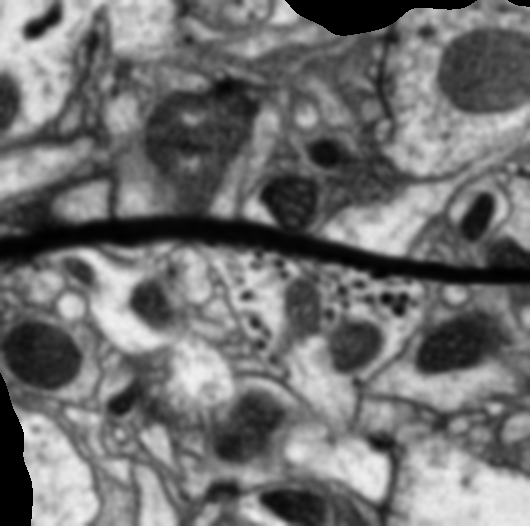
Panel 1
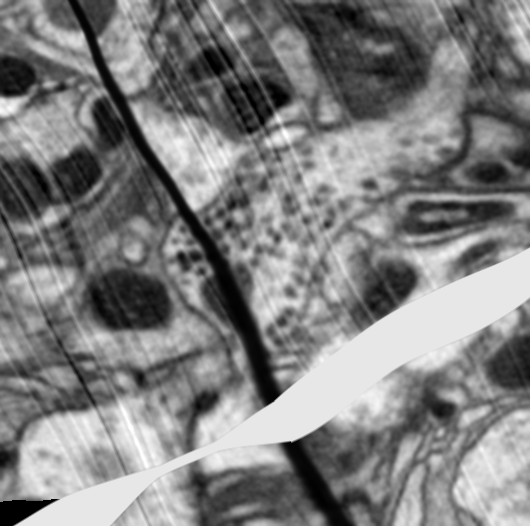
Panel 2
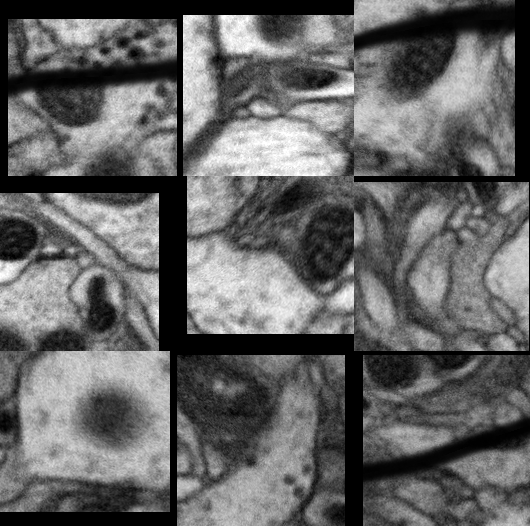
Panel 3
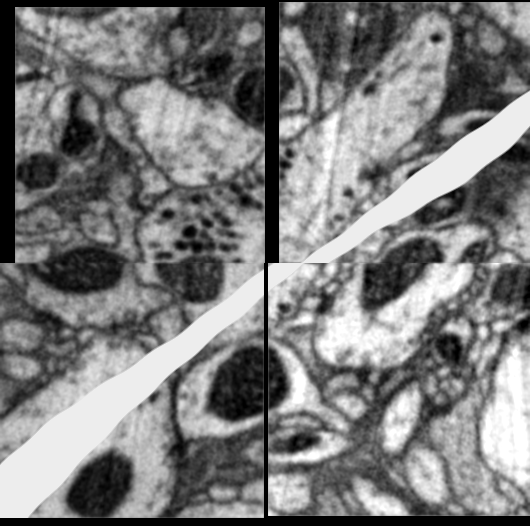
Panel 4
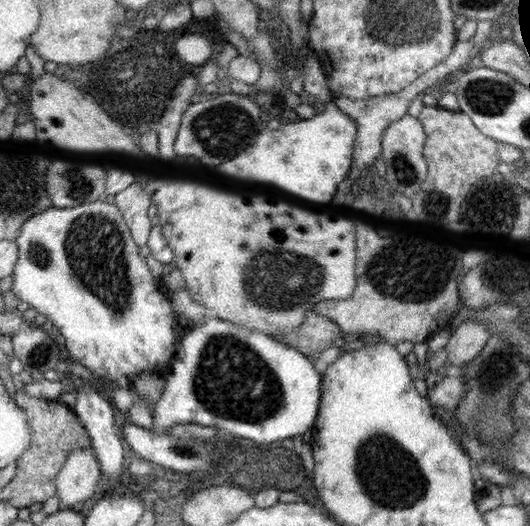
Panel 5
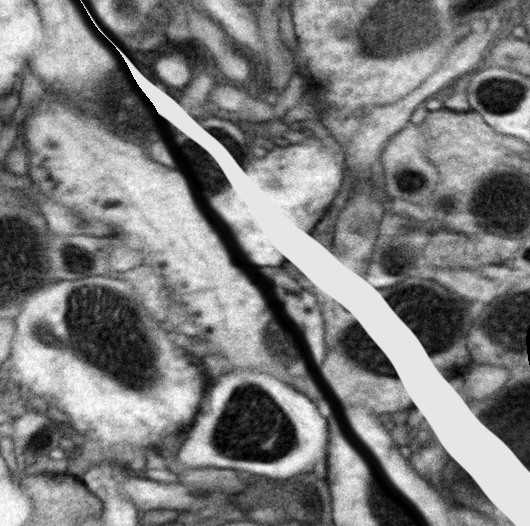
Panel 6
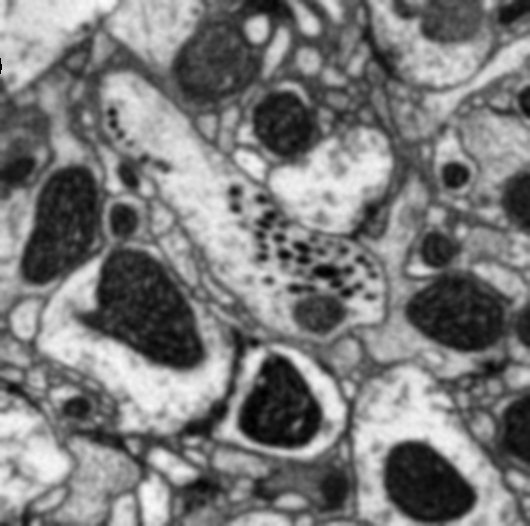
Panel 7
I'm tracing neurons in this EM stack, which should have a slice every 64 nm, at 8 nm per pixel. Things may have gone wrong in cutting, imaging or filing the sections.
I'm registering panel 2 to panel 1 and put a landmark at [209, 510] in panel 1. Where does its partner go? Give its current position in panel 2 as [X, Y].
[366, 520]

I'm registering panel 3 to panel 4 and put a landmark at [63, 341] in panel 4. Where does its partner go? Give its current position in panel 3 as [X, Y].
[460, 501]

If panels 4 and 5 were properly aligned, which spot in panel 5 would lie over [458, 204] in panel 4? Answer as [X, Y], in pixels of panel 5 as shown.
[54, 185]

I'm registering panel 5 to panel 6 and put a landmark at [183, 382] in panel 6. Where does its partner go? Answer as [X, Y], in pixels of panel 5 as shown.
[158, 320]

